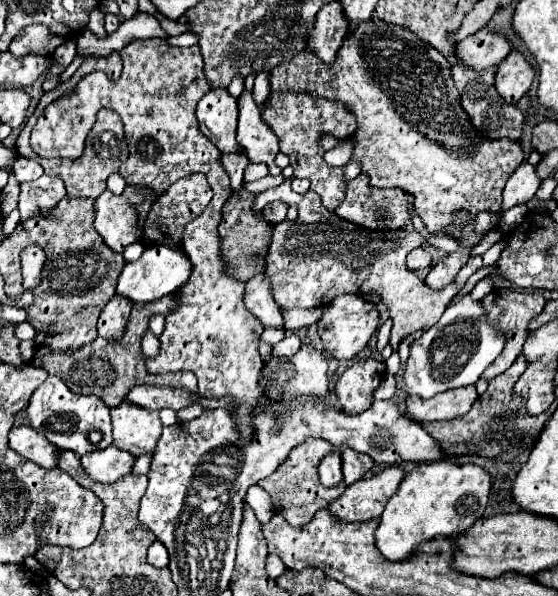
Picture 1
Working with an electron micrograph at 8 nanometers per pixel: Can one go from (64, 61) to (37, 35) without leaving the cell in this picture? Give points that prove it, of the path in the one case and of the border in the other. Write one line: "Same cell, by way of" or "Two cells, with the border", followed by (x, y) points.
Two cells, with the border (50, 56), (53, 54), (53, 51), (56, 51), (56, 48), (58, 46), (61, 46), (66, 41), (66, 38)

